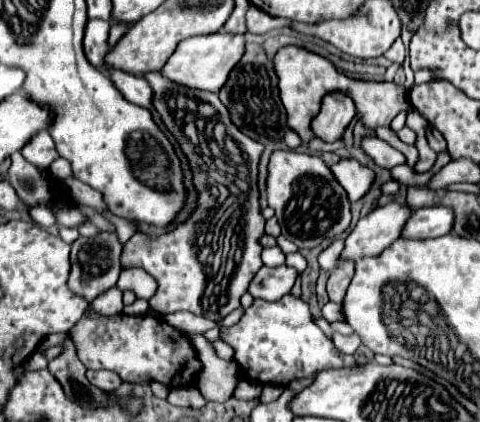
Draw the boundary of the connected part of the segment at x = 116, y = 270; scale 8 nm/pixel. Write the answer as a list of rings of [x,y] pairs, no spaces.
[[[99,232],[93,238],[79,236],[71,246],[71,276],[69,276],[69,288],[83,296],[87,302],[95,300],[105,290],[113,288],[117,284],[117,278],[121,274],[121,262],[119,256],[123,252],[123,244],[119,242],[117,232]]]

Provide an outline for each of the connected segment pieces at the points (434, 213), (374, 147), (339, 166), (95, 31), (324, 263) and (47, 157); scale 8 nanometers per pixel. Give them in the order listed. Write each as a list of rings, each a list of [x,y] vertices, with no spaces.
[[[431,206],[415,210],[403,228],[403,238],[437,238],[453,228],[453,210],[447,206]]]
[[[365,136],[361,138],[361,150],[381,168],[391,170],[397,164],[405,164],[405,156],[401,152],[397,152],[395,148],[391,148],[385,140],[377,138],[377,136]]]
[[[343,158],[335,162],[331,166],[331,172],[337,178],[337,182],[345,188],[345,192],[349,194],[349,202],[357,202],[363,194],[367,194],[375,178],[371,168],[359,164],[353,158]]]
[[[89,20],[85,28],[85,38],[83,38],[83,48],[87,60],[95,68],[105,68],[105,56],[109,54],[111,46],[107,42],[109,38],[109,22],[105,20]]]
[[[335,240],[329,248],[325,248],[319,254],[319,266],[321,266],[321,270],[331,272],[337,266],[337,260],[341,256],[341,250],[343,250],[343,240]]]
[[[39,132],[37,138],[33,138],[23,150],[21,150],[23,158],[31,164],[35,164],[37,168],[47,168],[59,154],[55,150],[53,138],[49,136],[49,132]]]

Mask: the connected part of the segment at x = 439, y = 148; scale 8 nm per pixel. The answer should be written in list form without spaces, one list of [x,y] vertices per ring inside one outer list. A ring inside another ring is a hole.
[[[427,126],[427,128],[425,128],[425,138],[427,138],[429,146],[431,146],[435,152],[443,152],[443,150],[445,150],[445,138],[443,138],[433,126]]]

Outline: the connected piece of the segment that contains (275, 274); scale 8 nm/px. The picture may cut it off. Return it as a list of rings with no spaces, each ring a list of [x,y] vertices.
[[[263,266],[249,284],[249,294],[253,298],[261,298],[267,302],[275,302],[289,294],[297,278],[297,270],[289,266],[277,266],[277,268],[267,268]]]

